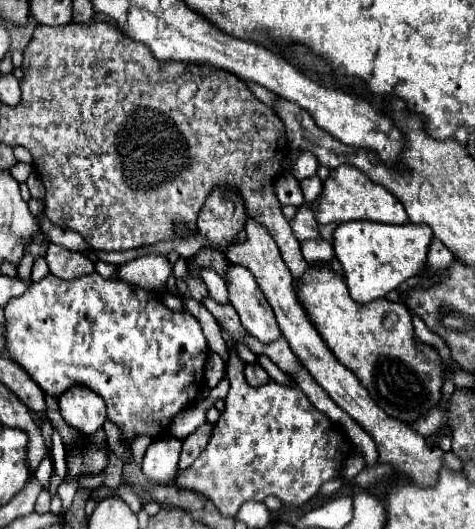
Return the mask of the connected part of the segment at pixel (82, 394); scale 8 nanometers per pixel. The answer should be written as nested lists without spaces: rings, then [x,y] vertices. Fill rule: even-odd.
[[[73,385],[65,393],[61,393],[59,411],[63,419],[71,427],[79,429],[83,435],[89,435],[101,429],[107,419],[103,399],[83,385]]]

